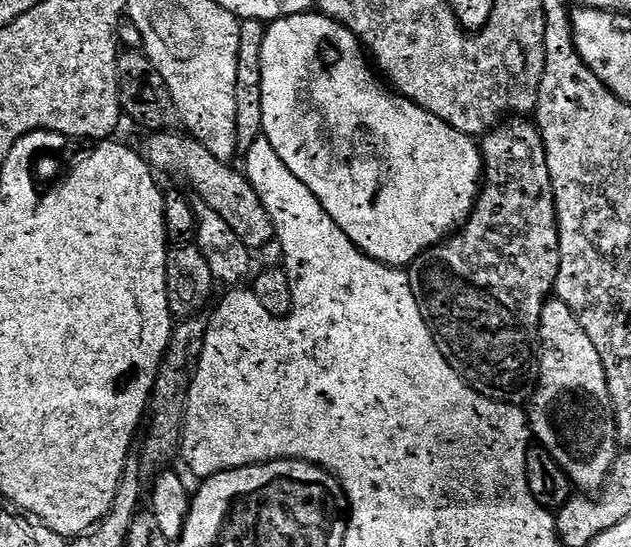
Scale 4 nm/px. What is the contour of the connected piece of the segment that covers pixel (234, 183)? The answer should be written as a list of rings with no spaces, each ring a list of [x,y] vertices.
[[[181,131],[155,132],[149,139],[146,148],[144,147],[144,155],[150,167],[159,173],[179,172],[190,183],[189,191],[197,199],[208,202],[208,206],[212,206],[212,210],[216,210],[216,214],[220,214],[220,218],[224,218],[224,222],[232,226],[232,230],[240,238],[240,242],[244,242],[244,246],[258,250],[265,244],[275,243],[272,218],[264,210],[260,194],[256,194],[256,190],[239,169],[237,172],[236,169],[230,168],[234,166],[225,160],[218,160],[208,150],[208,146]]]

